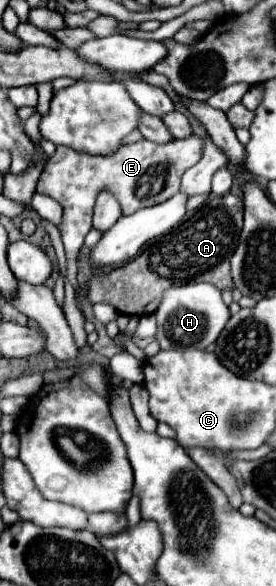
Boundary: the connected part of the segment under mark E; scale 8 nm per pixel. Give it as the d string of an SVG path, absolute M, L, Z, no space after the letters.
M192 135L188 139L176 139L166 145L142 139L138 143L122 145L112 157L92 157L60 145L56 153L46 161L36 191L50 195L62 205L62 221L58 225L58 231L62 235L62 243L66 249L66 279L75 288L77 305L81 311L83 296L77 281L78 253L80 247L84 245L86 233L90 231L92 205L96 197L102 191L112 193L122 207L122 215L132 215L142 207L158 205L180 191L180 177L188 167L198 163L200 151L202 151L200 139Z

